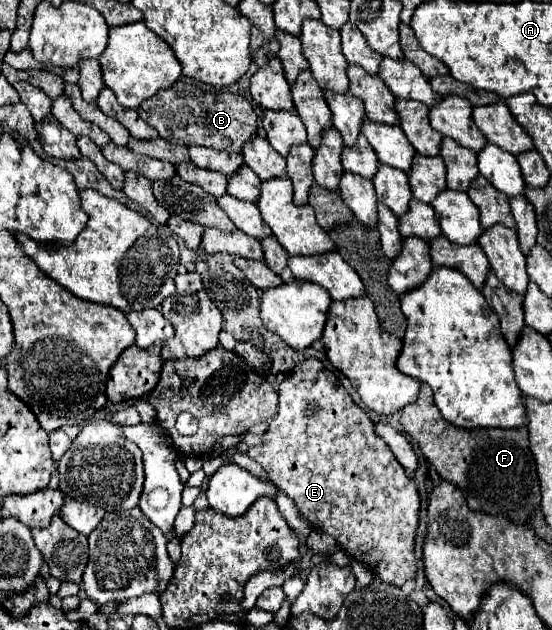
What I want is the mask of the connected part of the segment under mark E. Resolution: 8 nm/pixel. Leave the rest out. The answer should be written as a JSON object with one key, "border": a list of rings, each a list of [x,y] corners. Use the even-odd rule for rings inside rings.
{"border":[[[306,358],[294,366],[294,370],[278,384],[278,416],[270,422],[264,440],[248,450],[248,456],[256,460],[296,504],[300,514],[324,534],[338,540],[340,548],[354,560],[366,564],[380,580],[402,586],[406,580],[416,578],[414,536],[418,530],[420,494],[412,478],[396,462],[388,444],[376,434],[376,424],[370,416],[354,404],[348,390],[340,384],[334,370],[328,370],[318,358]],[[316,404],[320,408],[316,418],[304,418],[306,406]]]}

